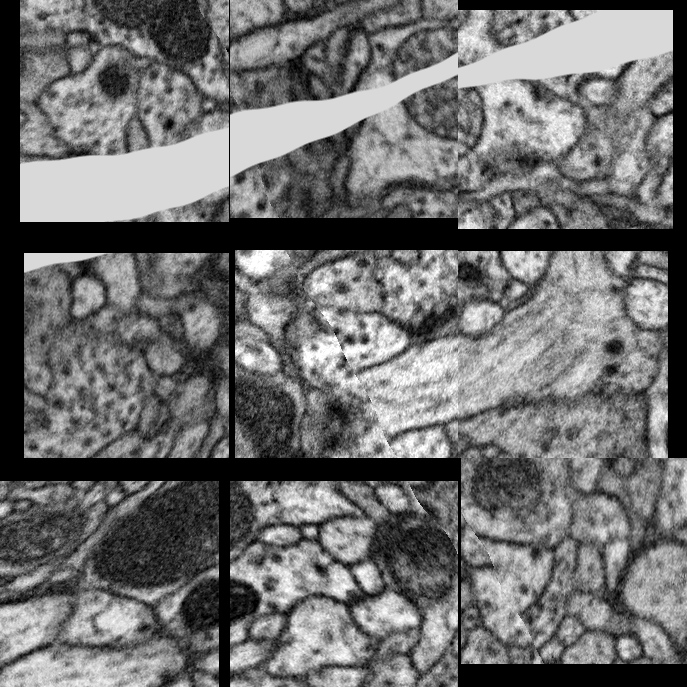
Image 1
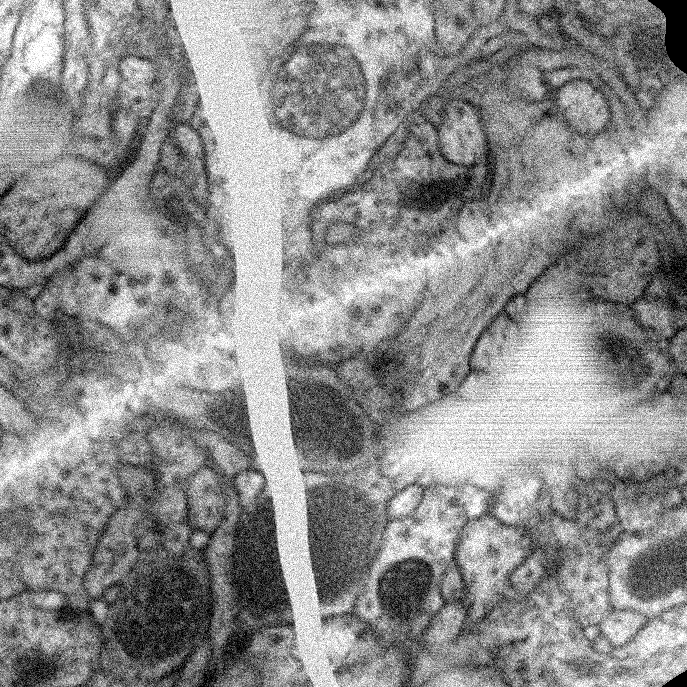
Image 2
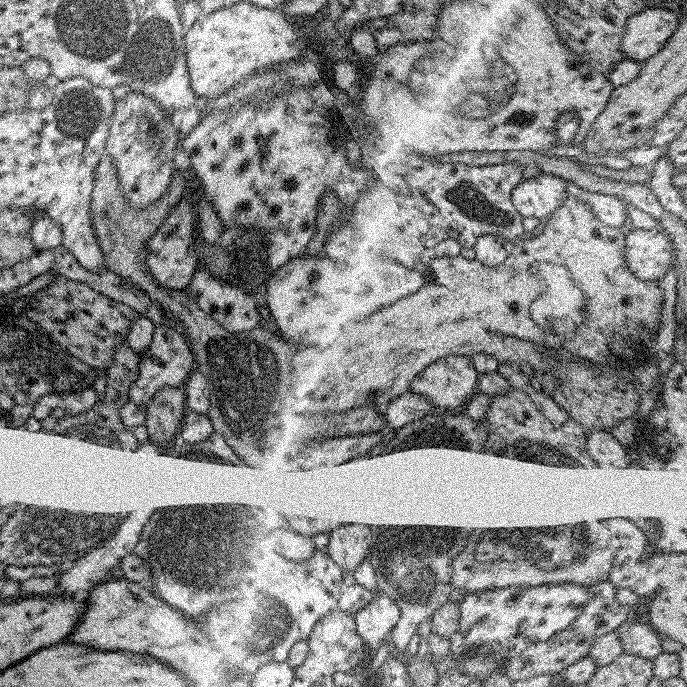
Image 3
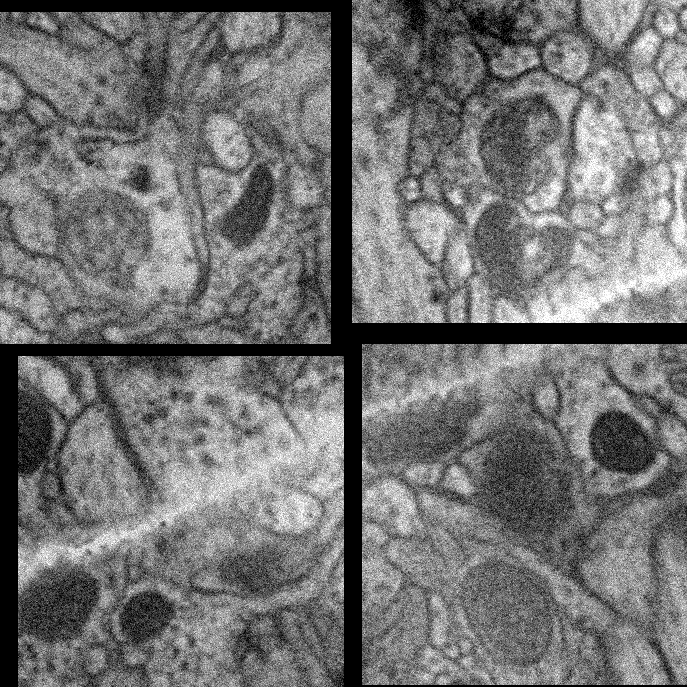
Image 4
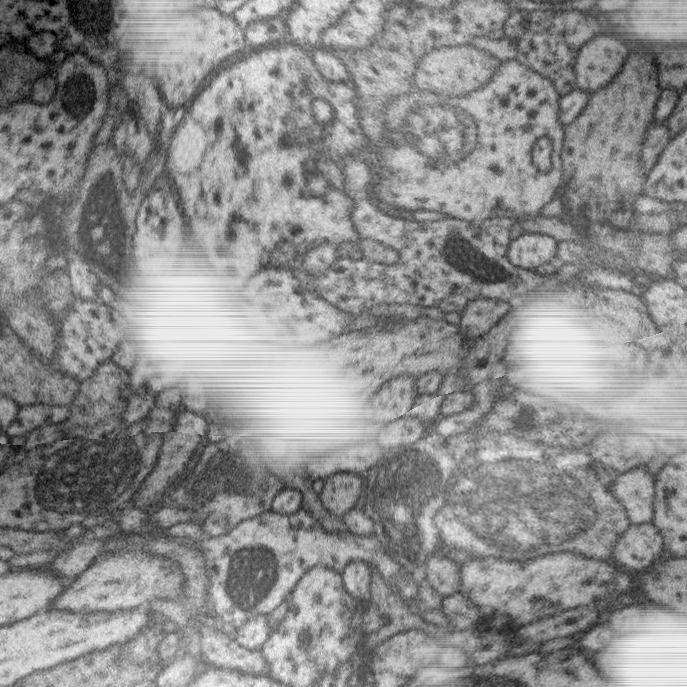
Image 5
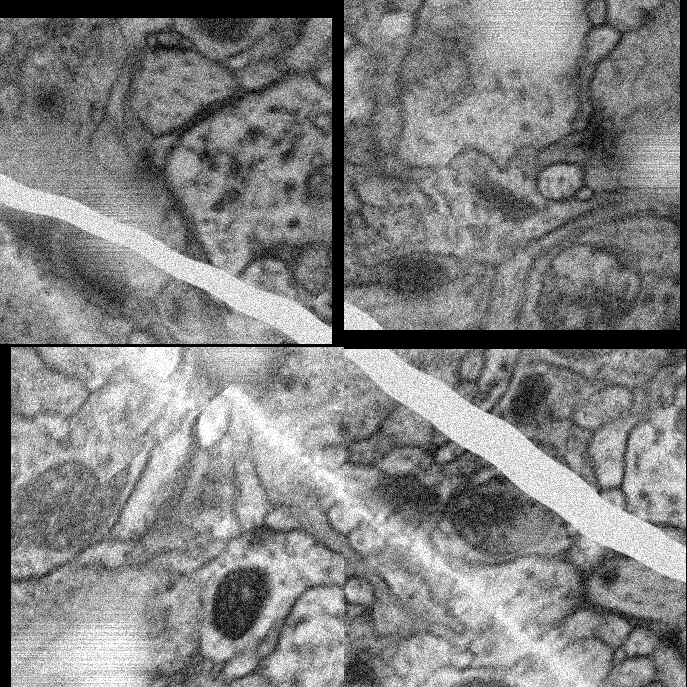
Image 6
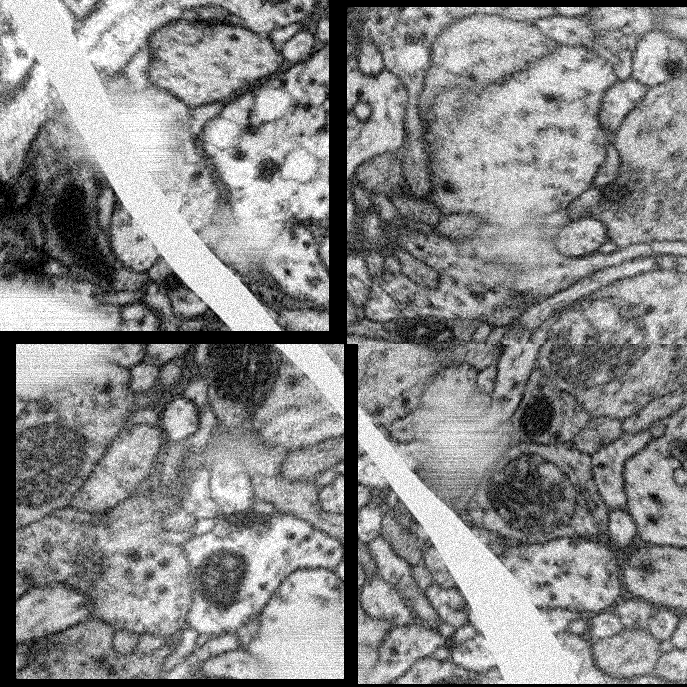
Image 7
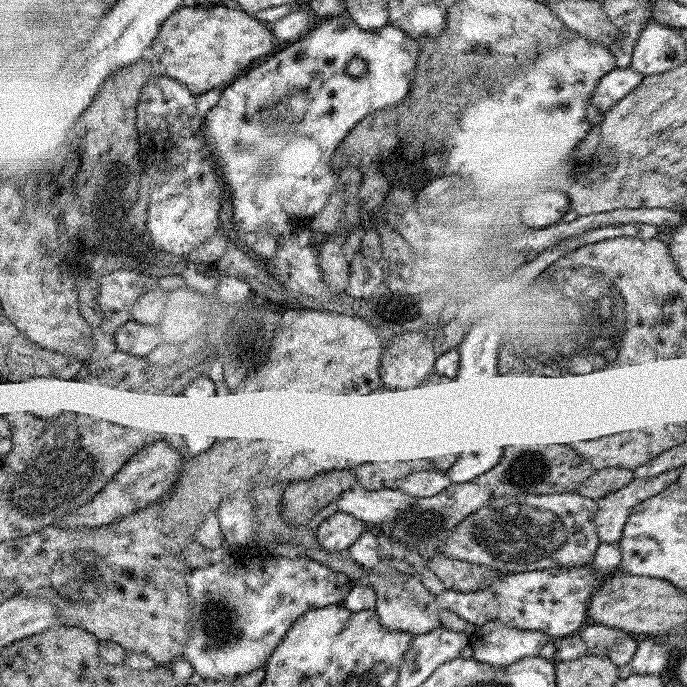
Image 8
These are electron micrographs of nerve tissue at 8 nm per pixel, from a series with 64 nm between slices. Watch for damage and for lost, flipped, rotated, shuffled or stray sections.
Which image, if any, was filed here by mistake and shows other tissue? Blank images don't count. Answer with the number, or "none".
none

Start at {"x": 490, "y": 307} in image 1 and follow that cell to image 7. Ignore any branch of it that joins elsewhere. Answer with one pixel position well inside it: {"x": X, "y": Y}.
{"x": 517, "y": 359}

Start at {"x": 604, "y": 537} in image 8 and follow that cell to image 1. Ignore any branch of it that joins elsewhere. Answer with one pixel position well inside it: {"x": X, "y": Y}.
{"x": 581, "y": 461}

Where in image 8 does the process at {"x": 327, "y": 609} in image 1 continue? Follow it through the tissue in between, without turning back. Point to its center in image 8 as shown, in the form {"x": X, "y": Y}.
{"x": 325, "y": 660}

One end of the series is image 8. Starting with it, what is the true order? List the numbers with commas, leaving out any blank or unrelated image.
8, 7, 6, 5, 4, 3, 2, 1

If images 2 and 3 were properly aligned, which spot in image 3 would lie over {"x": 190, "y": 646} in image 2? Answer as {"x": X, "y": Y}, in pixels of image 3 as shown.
{"x": 68, "y": 555}

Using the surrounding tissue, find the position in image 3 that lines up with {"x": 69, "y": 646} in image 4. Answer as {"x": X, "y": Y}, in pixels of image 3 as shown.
{"x": 53, "y": 39}

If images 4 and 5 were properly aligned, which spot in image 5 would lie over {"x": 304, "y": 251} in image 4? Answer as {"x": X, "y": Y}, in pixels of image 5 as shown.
{"x": 419, "y": 305}

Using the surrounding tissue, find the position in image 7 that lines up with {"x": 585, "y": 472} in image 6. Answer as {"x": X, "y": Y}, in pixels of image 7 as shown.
{"x": 590, "y": 493}

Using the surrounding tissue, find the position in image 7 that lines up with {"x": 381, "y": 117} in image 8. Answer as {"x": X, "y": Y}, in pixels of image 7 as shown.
{"x": 385, "y": 156}

